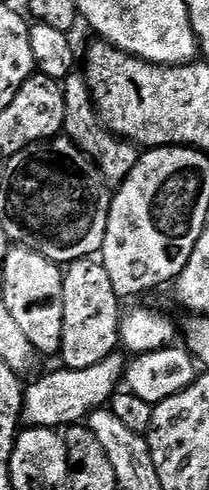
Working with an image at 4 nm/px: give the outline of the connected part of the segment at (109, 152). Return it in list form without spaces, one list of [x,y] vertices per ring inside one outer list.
[[[84,76],[66,77],[63,88],[65,90],[64,136],[72,139],[73,143],[95,162],[97,169],[105,176],[105,180],[109,182],[110,186],[121,185],[127,179],[127,175],[131,175],[131,171],[135,171],[135,163],[139,163],[142,150],[132,141],[126,141],[124,137],[116,137],[101,122],[101,116],[97,113],[97,104],[93,102],[93,96]]]

